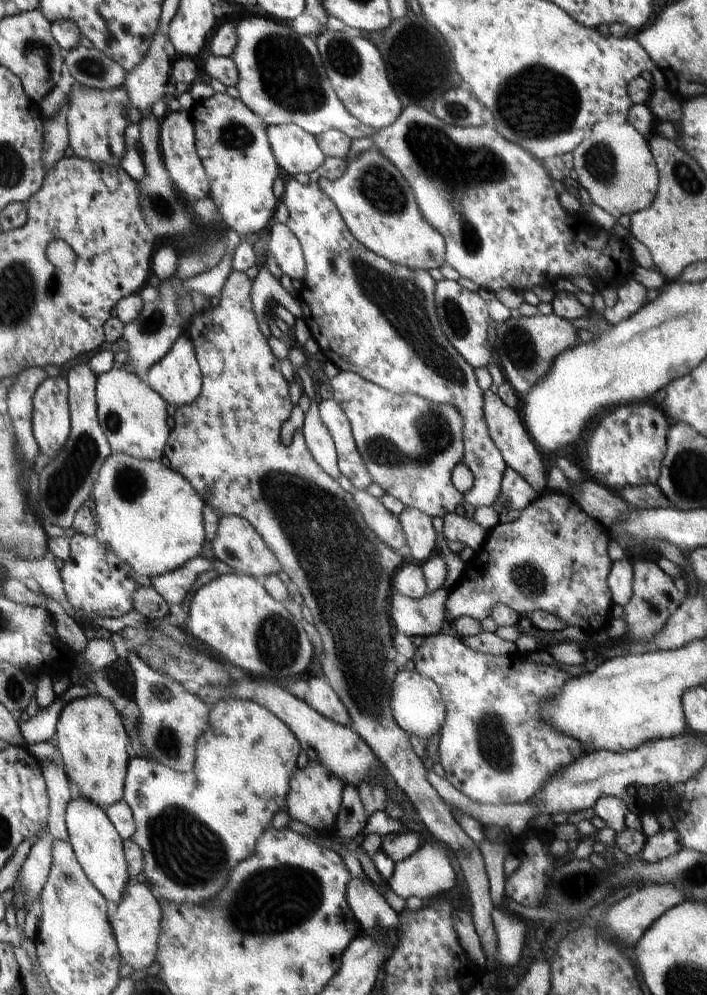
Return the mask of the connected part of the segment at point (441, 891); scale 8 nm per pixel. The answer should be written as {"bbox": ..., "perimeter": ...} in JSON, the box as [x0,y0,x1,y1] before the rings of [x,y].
{"bbox":[386,842,458,900],"perimeter":[[[426,842],[412,856],[397,862],[392,876],[386,880],[387,886],[394,894],[404,900],[410,897],[426,900],[428,897],[442,897],[458,886],[456,873],[441,842]]]}

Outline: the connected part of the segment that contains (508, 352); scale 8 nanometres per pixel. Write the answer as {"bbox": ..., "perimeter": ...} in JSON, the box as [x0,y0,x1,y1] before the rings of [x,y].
{"bbox":[495,313,580,397],"perimeter":[[[554,313],[546,316],[510,317],[504,324],[496,326],[495,361],[500,366],[504,380],[511,385],[518,396],[525,397],[532,387],[547,375],[554,359],[578,344],[580,344],[578,329],[571,321]]]}

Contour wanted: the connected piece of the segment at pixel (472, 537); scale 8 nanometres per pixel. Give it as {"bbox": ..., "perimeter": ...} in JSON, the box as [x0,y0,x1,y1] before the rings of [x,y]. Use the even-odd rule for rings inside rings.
{"bbox":[443,513,488,554],"perimeter":[[[448,513],[443,516],[443,534],[448,540],[462,542],[474,550],[475,554],[484,546],[488,529],[478,524],[474,519],[468,520],[465,516]]]}

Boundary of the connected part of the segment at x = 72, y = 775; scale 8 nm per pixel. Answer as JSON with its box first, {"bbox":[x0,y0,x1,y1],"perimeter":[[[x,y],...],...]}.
{"bbox":[54,695,132,808],"perimeter":[[[99,695],[70,701],[60,711],[55,736],[54,744],[61,754],[61,765],[73,789],[72,794],[102,808],[123,799],[123,786],[132,753],[127,730],[112,702]]]}

